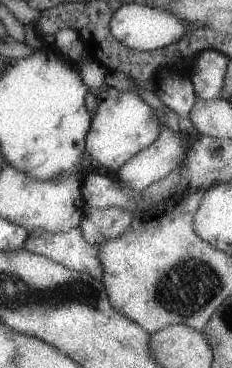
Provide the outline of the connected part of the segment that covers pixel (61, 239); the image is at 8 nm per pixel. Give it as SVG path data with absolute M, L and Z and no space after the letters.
M78 226L53 234L29 232L22 248L27 253L41 255L69 270L87 273L97 280L102 278L98 245L88 243Z

